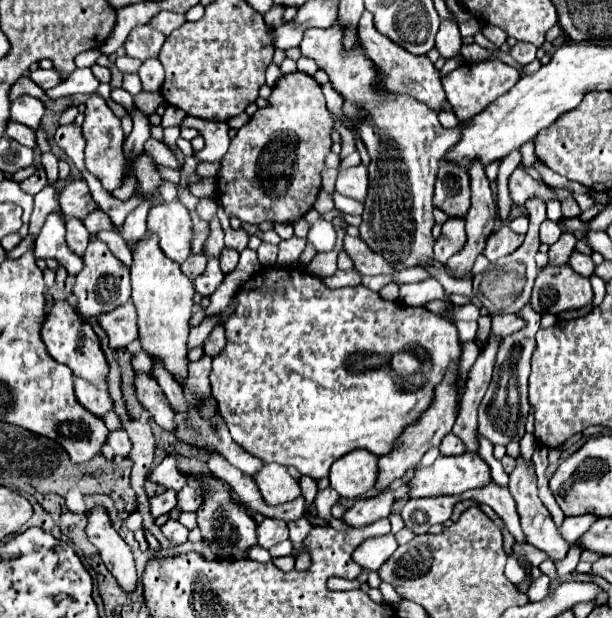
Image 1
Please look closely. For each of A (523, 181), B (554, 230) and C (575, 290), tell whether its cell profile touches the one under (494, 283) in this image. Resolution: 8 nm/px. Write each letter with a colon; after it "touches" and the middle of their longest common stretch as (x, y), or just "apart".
A: touches (534, 198)
B: touches (538, 230)
C: touches (532, 286)

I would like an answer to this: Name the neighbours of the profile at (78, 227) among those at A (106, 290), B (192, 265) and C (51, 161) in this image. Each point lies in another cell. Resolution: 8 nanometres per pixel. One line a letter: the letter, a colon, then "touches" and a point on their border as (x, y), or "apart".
A: touches (86, 247)
B: apart
C: apart

